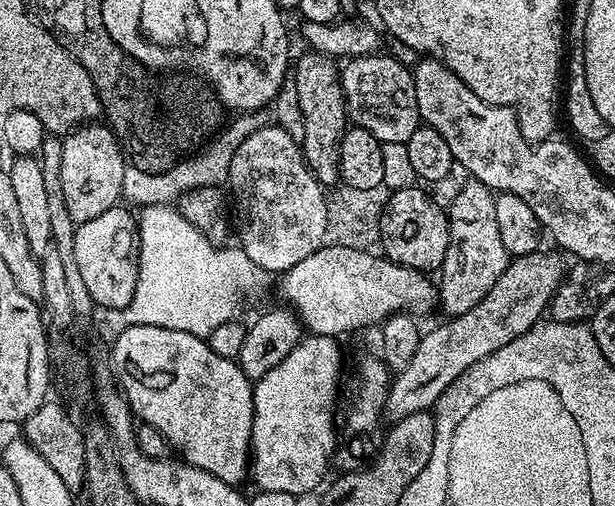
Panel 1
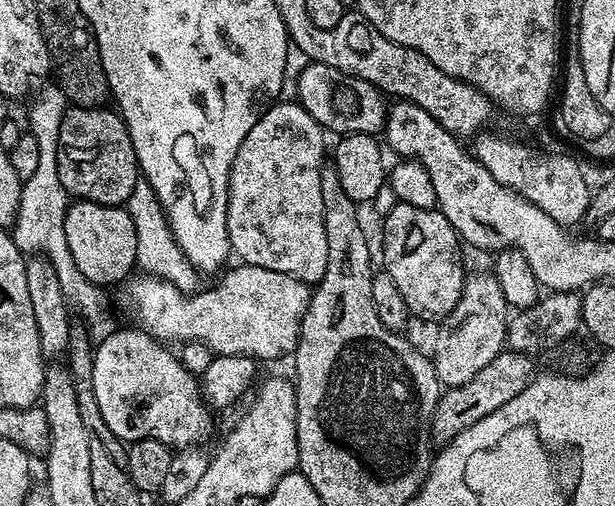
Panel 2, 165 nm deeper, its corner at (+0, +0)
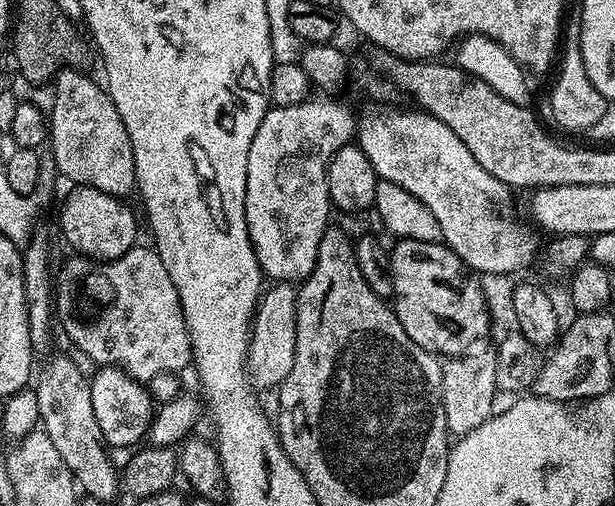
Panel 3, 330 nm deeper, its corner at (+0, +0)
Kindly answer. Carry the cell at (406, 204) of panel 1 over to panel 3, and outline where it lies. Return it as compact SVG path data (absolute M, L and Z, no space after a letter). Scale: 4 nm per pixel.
M397 239L395 243L390 248L392 296L396 300L394 311L402 322L402 330L406 330L406 334L418 342L418 346L440 358L451 358L469 351L475 345L472 343L482 339L488 332L488 304L476 281L479 279L460 261L458 254L454 254L454 250L440 240L426 242Z

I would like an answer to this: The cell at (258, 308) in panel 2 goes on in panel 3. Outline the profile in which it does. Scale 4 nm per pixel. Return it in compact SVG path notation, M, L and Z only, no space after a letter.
M134 246L126 254L119 256L117 260L106 260L97 262L89 260L87 256L79 254L69 255L69 260L60 268L60 277L58 275L54 280L54 316L68 335L68 340L81 352L84 356L89 356L96 363L96 366L111 366L114 368L123 368L129 376L141 382L147 382L150 378L154 378L154 374L162 374L163 372L183 373L184 367L192 364L192 343L188 337L186 330L186 322L182 314L182 306L178 298L178 290L174 290L174 282L170 282L170 274L166 274L166 266L162 266L162 262L158 258L155 247L140 248Z

